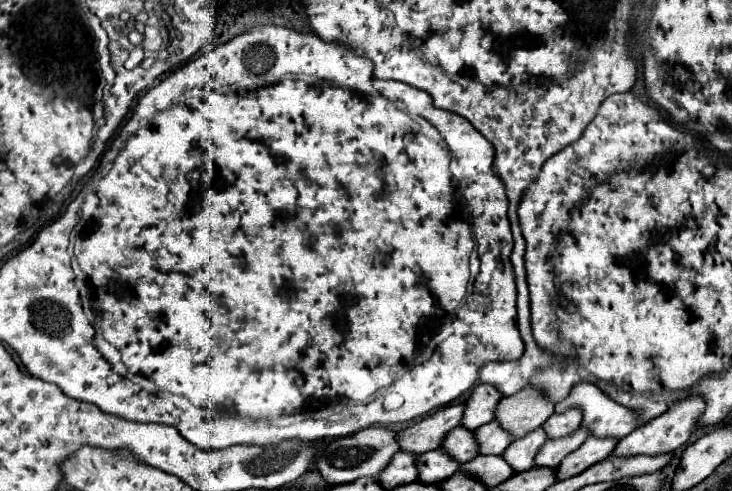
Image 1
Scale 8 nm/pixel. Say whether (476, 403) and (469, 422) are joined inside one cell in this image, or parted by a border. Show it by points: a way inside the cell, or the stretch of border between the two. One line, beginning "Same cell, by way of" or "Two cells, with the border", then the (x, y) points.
Same cell, by way of (472, 413)

